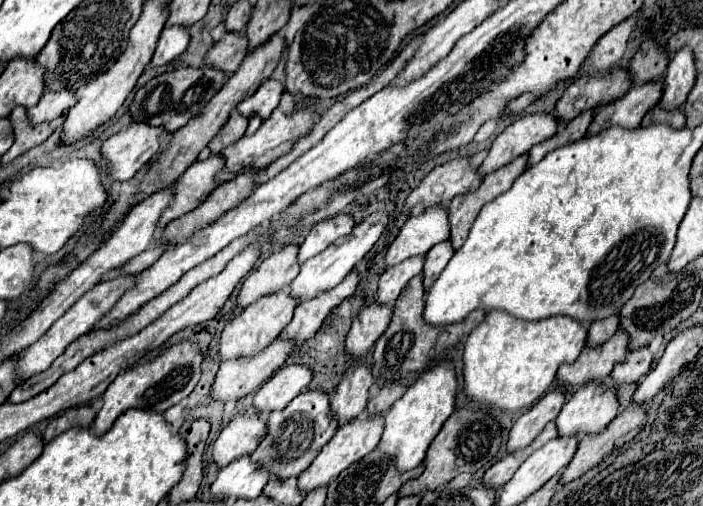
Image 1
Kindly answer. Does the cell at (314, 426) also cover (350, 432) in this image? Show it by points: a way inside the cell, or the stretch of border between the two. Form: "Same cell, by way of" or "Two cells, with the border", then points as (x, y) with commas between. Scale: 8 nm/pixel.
Two cells, with the border (297, 478), (302, 475), (302, 472), (306, 471), (306, 468), (310, 467), (314, 458), (320, 453), (320, 450), (332, 439), (339, 425)

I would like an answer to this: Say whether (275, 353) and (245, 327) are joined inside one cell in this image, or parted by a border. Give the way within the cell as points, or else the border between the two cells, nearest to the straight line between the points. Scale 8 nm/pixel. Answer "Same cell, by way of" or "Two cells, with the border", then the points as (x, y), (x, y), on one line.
Two cells, with the border (221, 361), (241, 360), (256, 357), (260, 352), (262, 352), (262, 350), (265, 350), (274, 340), (277, 339)

